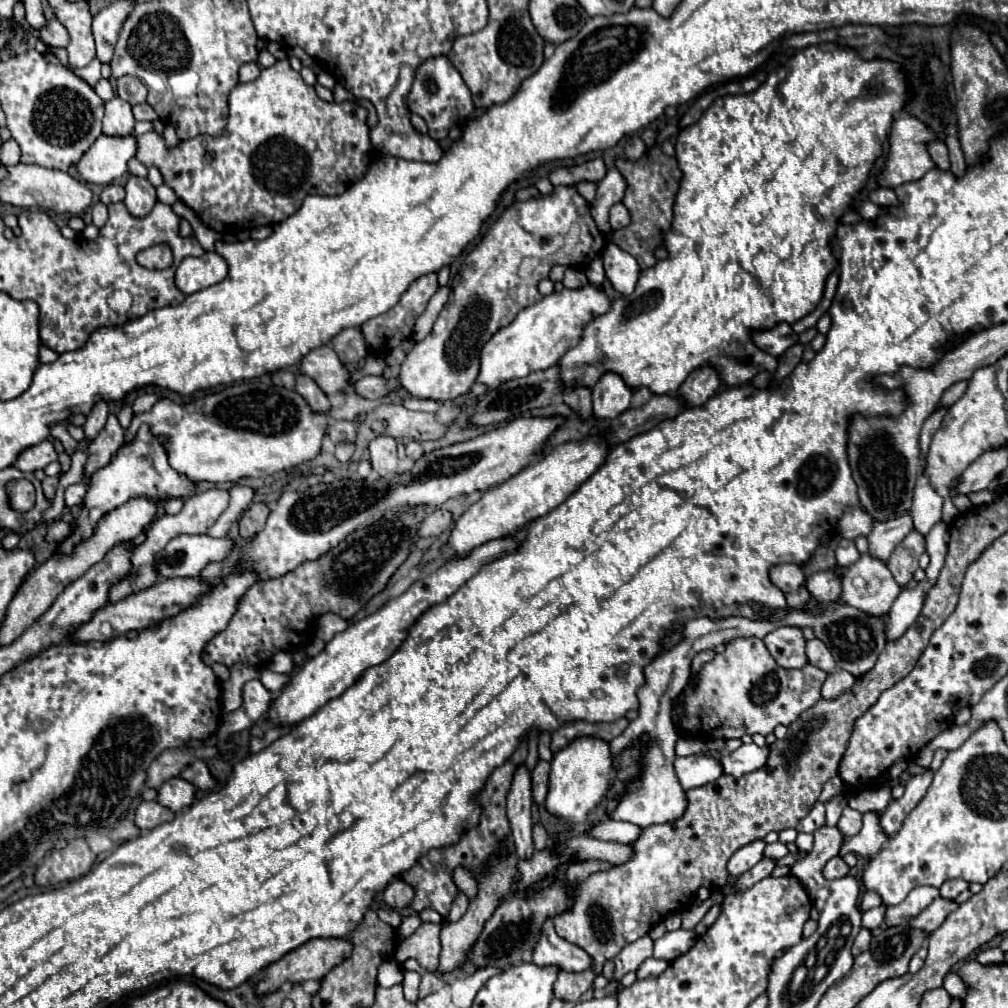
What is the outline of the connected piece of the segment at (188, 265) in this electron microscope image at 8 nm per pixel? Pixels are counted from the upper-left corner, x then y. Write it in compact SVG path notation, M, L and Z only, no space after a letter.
M206 252L202 258L184 258L176 270L176 286L180 292L194 294L222 282L228 274L226 260L216 252Z

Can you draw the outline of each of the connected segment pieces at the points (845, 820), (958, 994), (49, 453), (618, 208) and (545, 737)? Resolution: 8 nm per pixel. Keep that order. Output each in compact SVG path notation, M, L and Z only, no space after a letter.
M846 806L844 812L842 812L840 822L836 824L836 828L838 828L846 838L856 836L858 830L862 828L862 814L860 814L858 810L852 810L850 806Z
M950 972L950 974L944 978L942 988L944 988L952 998L960 998L960 1000L962 1000L964 994L966 994L966 984L962 982L962 978L958 978L956 972Z
M44 440L40 442L38 446L32 446L32 448L26 448L18 460L14 462L14 466L22 472L34 472L34 470L42 470L46 468L50 462L58 460L58 454L52 446L50 440Z
M614 204L610 208L610 226L612 226L612 230L620 230L628 224L630 224L630 214L628 214L626 206L624 204Z
M542 734L540 740L538 740L538 752L540 752L540 758L550 762L552 760L552 750L550 750L550 734Z

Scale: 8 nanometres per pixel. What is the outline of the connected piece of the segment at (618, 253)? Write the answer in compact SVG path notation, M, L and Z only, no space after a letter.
M608 244L604 250L604 270L606 278L622 296L634 292L634 286L640 276L640 266L628 252L620 250L614 244Z

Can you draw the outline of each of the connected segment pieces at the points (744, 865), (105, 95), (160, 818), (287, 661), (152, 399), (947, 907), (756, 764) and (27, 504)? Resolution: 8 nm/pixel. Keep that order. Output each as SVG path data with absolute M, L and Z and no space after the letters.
M754 840L750 842L748 846L740 848L738 852L732 854L732 858L728 860L728 866L726 870L732 874L732 876L738 876L746 870L750 870L754 864L758 864L762 860L762 852L764 852L764 842L762 840Z
M102 78L98 84L96 84L96 88L94 88L98 94L100 94L100 98L104 100L104 102L108 102L110 98L115 96L111 83L108 79Z
M140 802L140 806L136 808L136 818L134 818L140 830L152 830L172 820L174 820L174 812L160 806L158 802Z
M276 652L272 656L272 670L280 672L280 674L290 674L294 670L292 652Z
M146 392L146 394L140 394L140 396L136 398L136 402L134 402L132 410L134 410L134 414L150 412L154 404L156 404L156 396L154 396L154 394L150 394L150 392Z
M936 898L926 910L922 910L916 918L910 920L910 926L920 928L920 930L924 930L926 934L930 934L930 932L934 932L934 930L946 920L946 916L948 916L950 912L954 912L956 908L958 908L956 902L946 900L946 898Z
M754 742L750 744L742 744L738 750L734 750L732 754L728 756L722 756L720 762L722 762L722 772L724 774L730 774L730 776L742 776L742 774L748 774L748 772L754 772L758 768L762 768L766 764L766 758L768 758L768 746L764 748L758 748Z
M26 478L10 480L6 484L6 492L8 492L8 502L14 510L28 512L34 506L34 486L30 480Z

